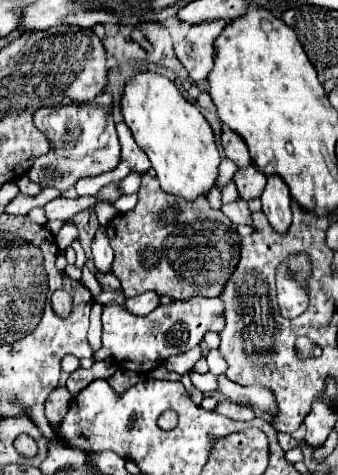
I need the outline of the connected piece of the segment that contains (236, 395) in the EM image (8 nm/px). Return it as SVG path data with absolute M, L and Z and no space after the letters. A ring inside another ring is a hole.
M226 375L218 377L218 385L220 385L220 393L226 395L234 403L254 407L254 409L258 409L262 413L268 413L272 417L278 413L276 399L274 399L272 391L268 391L264 385L242 387L242 385L236 385L230 379L226 379Z

